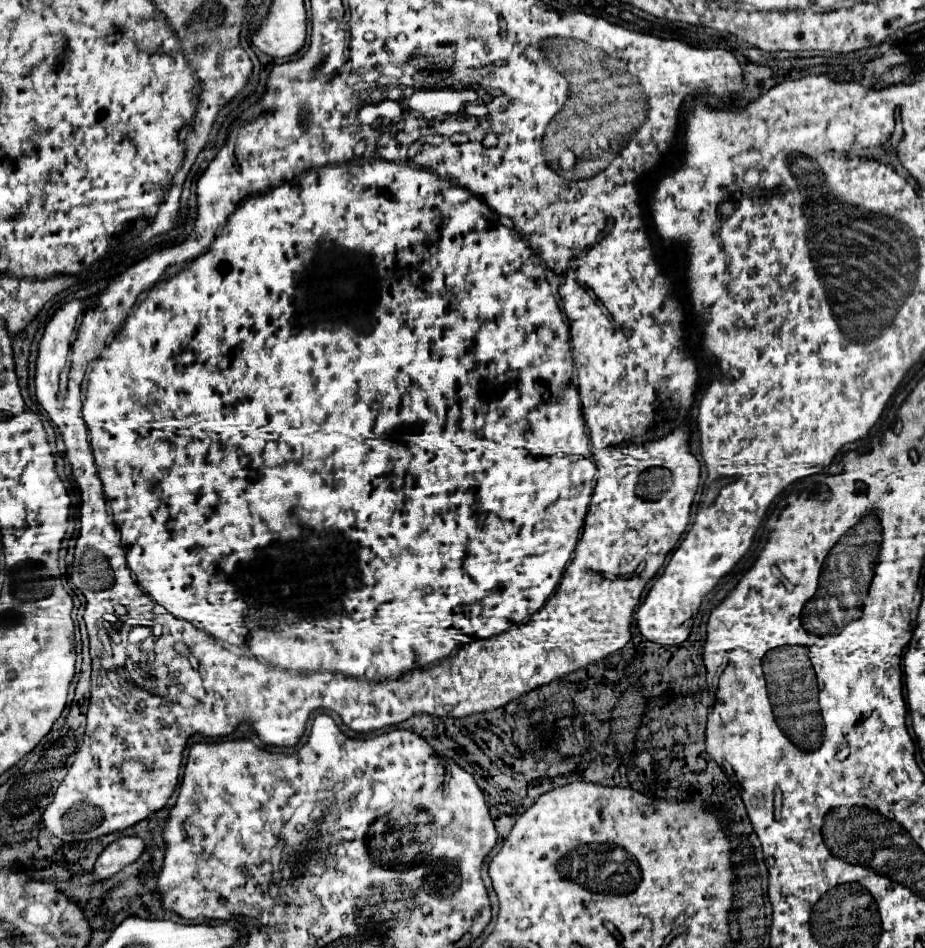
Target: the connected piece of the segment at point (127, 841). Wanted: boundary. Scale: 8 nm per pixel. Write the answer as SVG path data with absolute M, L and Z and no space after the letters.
M123 836L119 840L115 840L113 844L109 844L101 856L95 862L95 868L91 870L91 876L95 880L105 880L113 874L117 874L119 870L123 870L127 864L135 862L139 858L139 854L143 852L143 840L137 836Z

